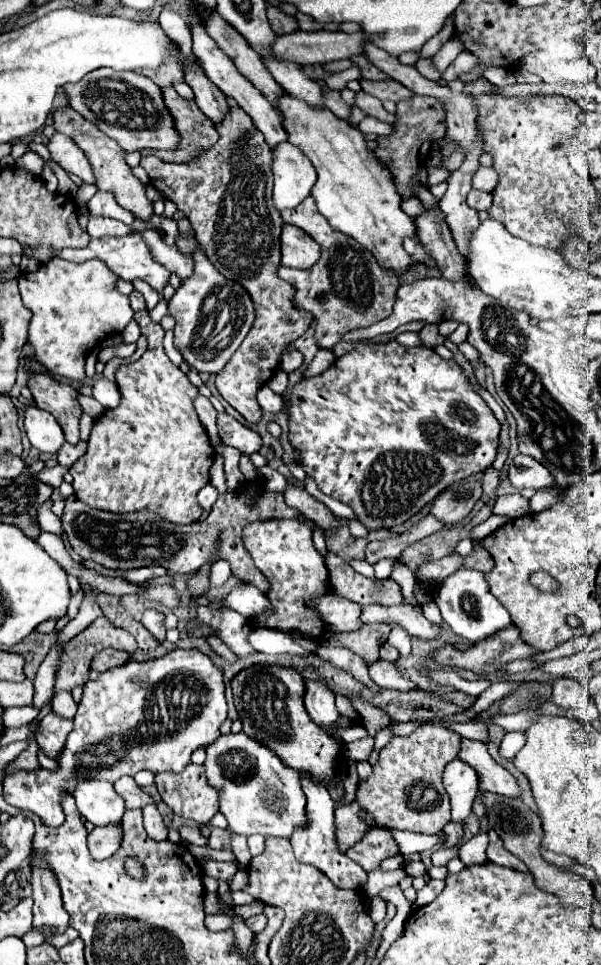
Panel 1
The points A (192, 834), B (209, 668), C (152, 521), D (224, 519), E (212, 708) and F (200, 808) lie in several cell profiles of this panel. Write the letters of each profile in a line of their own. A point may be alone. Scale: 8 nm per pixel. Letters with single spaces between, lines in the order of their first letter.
A
B E
C D
F

